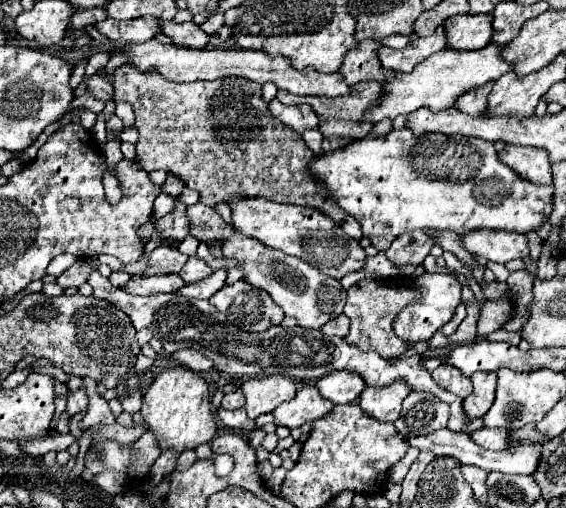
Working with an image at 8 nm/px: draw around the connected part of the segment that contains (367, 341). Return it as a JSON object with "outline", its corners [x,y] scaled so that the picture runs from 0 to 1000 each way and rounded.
{"outline":[[[703,545],[703,557],[686,561],[678,553],[661,553],[661,549],[647,549],[636,561],[625,561],[615,569],[615,593],[608,604],[608,620],[618,628],[618,652],[608,663],[608,671],[615,679],[625,679],[640,691],[664,691],[671,703],[678,707],[696,707],[703,699],[710,699],[721,687],[721,675],[714,675],[710,667],[700,663],[693,636],[700,628],[700,620],[717,604],[728,600],[735,593],[746,589],[746,577],[735,573],[731,565],[721,565],[714,557],[717,545]]]}

